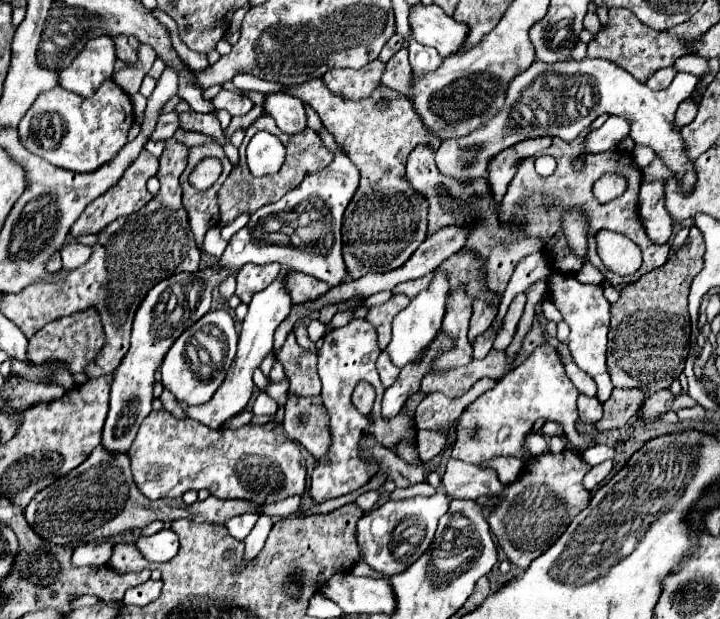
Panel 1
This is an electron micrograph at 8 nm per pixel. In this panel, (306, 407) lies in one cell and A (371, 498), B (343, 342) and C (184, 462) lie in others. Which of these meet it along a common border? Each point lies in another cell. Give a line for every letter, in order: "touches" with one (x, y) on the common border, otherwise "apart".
A: apart
B: touches (328, 426)
C: touches (291, 439)

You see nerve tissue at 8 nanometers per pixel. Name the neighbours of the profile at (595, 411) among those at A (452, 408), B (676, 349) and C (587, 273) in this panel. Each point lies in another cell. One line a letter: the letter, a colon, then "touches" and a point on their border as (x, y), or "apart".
A: apart
B: apart
C: apart

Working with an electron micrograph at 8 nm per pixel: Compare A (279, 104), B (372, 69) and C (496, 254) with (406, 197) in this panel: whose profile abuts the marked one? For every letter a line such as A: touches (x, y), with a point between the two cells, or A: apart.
A: touches (295, 95)
B: touches (346, 97)
C: touches (413, 187)

